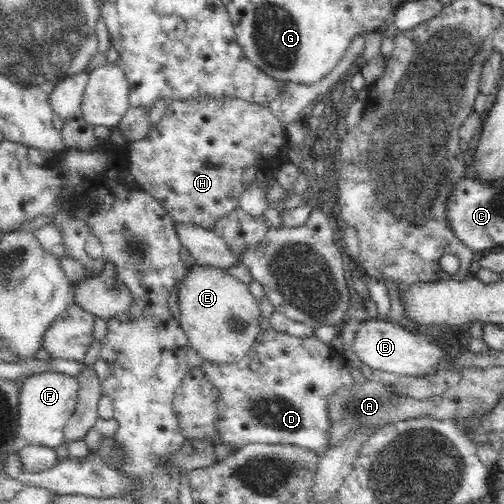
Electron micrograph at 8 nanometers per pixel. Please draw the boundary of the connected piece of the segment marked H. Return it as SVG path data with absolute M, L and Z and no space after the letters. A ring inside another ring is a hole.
M207 94L175 99L167 104L163 116L150 127L148 134L140 140L129 142L129 171L140 188L153 196L170 218L182 226L200 226L210 230L218 218L224 218L238 207L243 192L242 174L257 166L258 171L274 177L275 171L288 162L289 146L286 128L268 106L247 102L242 98L213 98Z

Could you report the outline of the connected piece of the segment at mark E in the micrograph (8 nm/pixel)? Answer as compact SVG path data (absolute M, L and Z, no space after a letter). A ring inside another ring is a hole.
M190 264L177 281L178 308L176 313L183 332L189 339L189 347L206 362L238 362L250 351L258 338L260 328L259 300L250 294L248 284L240 282L236 276L228 274L222 267L214 265Z

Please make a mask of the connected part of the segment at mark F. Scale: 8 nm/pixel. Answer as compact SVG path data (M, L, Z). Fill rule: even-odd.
M42 372L34 374L29 378L24 378L22 386L19 388L18 395L18 435L22 439L28 441L28 445L41 445L52 449L64 443L64 435L62 435L62 427L74 412L77 403L77 394L79 391L79 383L74 377L64 375L58 372Z

